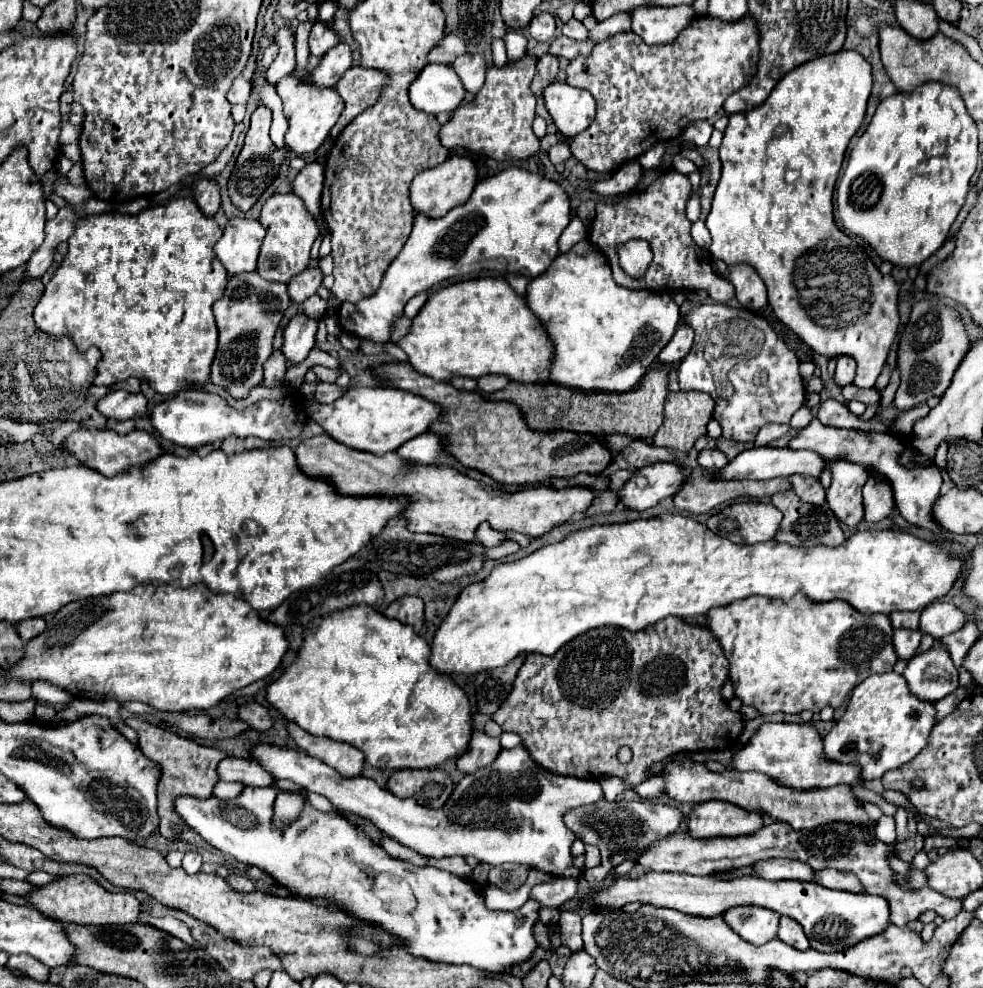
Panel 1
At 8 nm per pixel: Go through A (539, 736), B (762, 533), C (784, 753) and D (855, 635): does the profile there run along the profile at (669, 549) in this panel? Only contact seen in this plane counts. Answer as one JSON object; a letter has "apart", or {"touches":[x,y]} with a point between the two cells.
{"A":{"touches":[602,627]},"B":{"touches":[734,541]},"C":"apart","D":{"touches":[805,597]}}

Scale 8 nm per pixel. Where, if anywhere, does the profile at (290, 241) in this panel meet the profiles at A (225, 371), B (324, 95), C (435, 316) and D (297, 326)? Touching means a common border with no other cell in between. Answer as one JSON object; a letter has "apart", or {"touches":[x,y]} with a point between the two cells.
{"A":{"touches":[268,279]},"B":"apart","C":"apart","D":"apart"}

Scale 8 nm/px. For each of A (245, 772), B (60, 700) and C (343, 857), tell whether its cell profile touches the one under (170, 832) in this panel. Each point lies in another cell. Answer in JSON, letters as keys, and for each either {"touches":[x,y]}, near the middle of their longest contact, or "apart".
{"A":{"touches":[216,767]},"B":"apart","C":{"touches":[189,795]}}

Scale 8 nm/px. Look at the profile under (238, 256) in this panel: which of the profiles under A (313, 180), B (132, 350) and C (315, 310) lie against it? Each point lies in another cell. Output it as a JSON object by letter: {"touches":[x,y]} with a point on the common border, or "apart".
{"A":"apart","B":{"touches":[217,258]},"C":"apart"}

